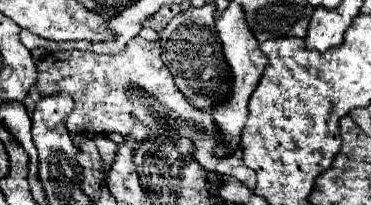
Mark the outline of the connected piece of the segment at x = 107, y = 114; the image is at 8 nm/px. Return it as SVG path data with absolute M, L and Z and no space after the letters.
M134 37L132 41L128 41L124 51L116 55L58 51L54 53L54 57L46 57L36 63L36 87L42 99L56 95L56 91L66 91L74 97L74 111L66 119L68 131L86 131L92 135L120 133L122 137L126 137L134 125L160 125L164 129L170 127L170 131L188 137L194 143L194 159L206 171L236 177L238 181L254 189L256 175L242 163L240 147L236 147L230 155L224 157L214 155L214 147L218 147L218 133L212 115L192 107L184 99L182 91L174 83L172 73L162 63L160 53L160 41L146 41L142 37Z

